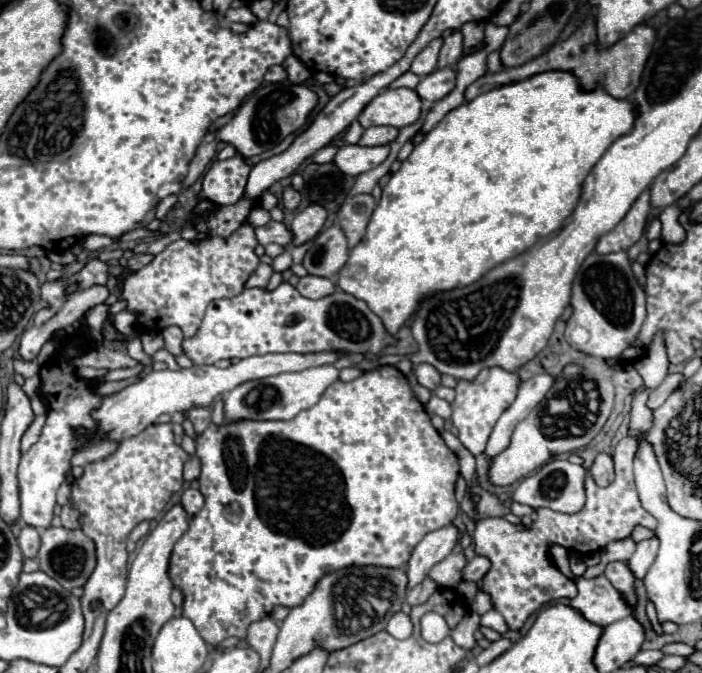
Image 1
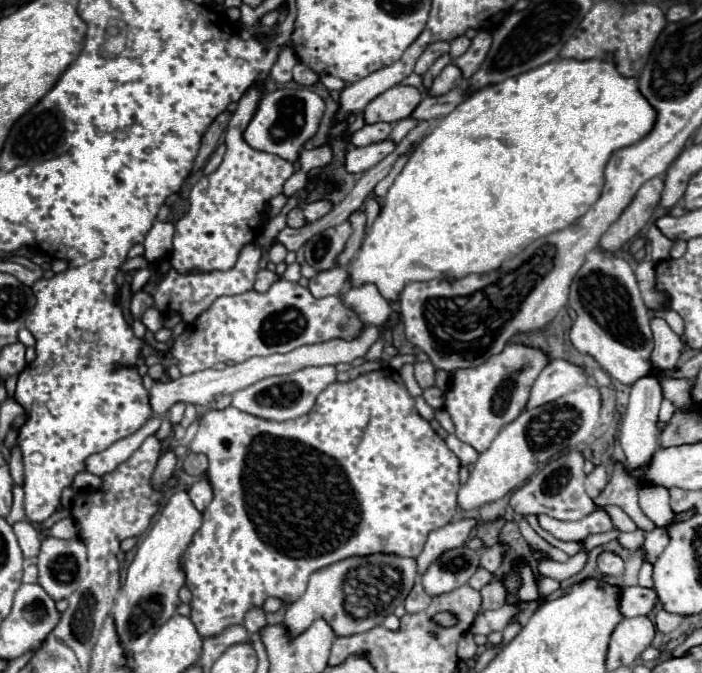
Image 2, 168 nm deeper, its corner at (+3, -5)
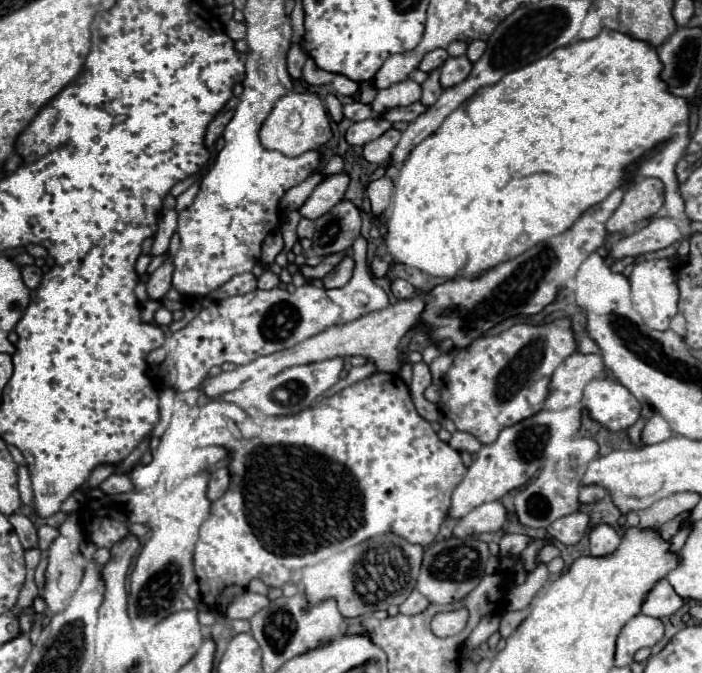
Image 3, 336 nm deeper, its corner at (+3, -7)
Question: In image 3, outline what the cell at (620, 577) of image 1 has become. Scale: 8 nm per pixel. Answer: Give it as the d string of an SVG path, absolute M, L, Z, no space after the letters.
M601 523L601 525L595 525L591 531L589 531L589 547L591 547L591 555L593 557L601 557L601 555L609 555L617 549L621 541L621 535L615 527L607 525L607 523Z

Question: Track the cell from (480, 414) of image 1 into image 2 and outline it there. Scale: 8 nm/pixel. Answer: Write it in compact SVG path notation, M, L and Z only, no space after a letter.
M509 343L487 363L455 371L445 397L445 409L455 423L455 435L463 443L469 443L477 453L485 451L489 443L497 437L501 427L517 419L517 415L525 409L529 389L547 363L549 359L539 349Z

